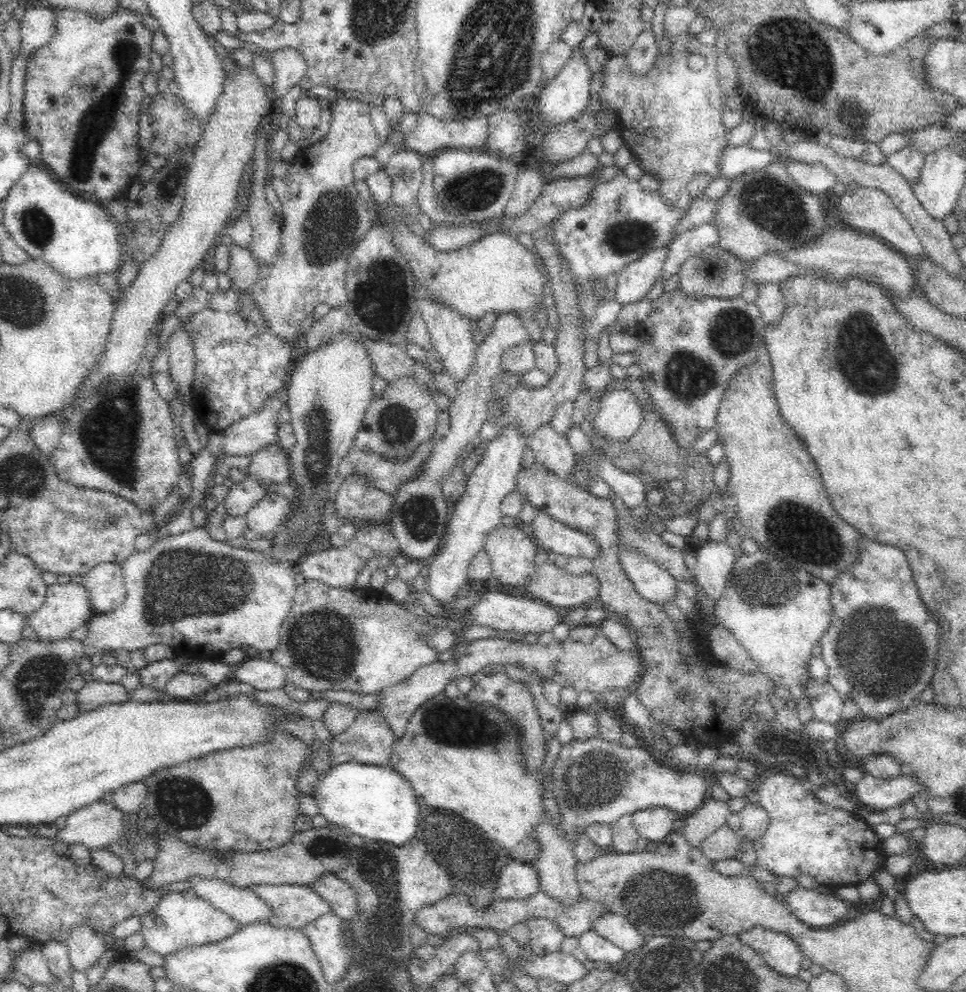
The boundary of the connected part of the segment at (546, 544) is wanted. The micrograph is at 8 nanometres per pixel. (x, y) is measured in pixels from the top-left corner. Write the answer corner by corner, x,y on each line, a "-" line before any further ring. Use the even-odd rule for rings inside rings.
540,512
529,534
541,551
570,558
586,558
594,562
602,556
600,543
591,535
556,521

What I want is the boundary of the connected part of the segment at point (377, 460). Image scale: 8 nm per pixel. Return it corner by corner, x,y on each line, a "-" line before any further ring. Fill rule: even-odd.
440,411
437,418
437,435
433,439
430,439
428,443
424,443
421,447
418,447
417,451
409,459
406,459
405,461
396,461
396,459
392,459
390,461
390,459
380,457
380,455
374,455
374,453
358,451
358,449
353,446
348,453
348,456
346,456
346,458
340,463
337,475
340,476
340,480
343,480
342,483
354,475
360,475
368,481
370,486
378,489
378,491
386,493
386,495
394,497
401,484
412,480
412,478
418,474
420,466
422,466
422,464
426,462
426,458
432,454
432,448
434,448
436,442
449,430
449,413
442,413
442,411

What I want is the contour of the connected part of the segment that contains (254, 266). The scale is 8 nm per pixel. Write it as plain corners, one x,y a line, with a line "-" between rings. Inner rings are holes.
233,245
230,250
230,267
227,272
232,287
248,292
259,279
261,264
257,262
249,247

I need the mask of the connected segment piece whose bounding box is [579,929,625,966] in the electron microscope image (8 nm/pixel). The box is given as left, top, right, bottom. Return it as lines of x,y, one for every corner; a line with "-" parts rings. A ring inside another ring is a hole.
592,929
579,936
579,945
586,958
595,964
606,962
606,964
617,966
624,960
625,952
621,948
610,944

